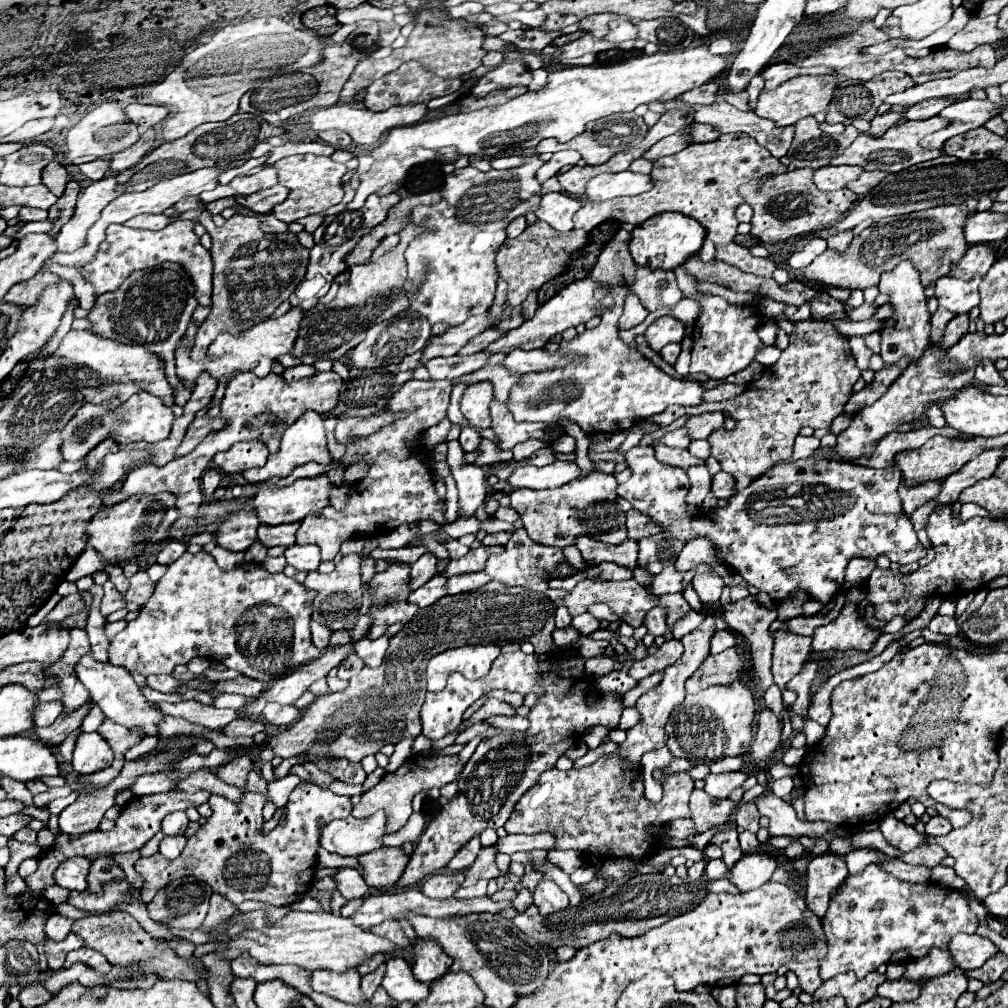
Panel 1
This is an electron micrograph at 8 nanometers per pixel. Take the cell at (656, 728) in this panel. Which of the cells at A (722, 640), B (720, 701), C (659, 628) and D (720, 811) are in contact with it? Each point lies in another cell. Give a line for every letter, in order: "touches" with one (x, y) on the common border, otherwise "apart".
A: touches (710, 641)
B: touches (668, 719)
C: apart
D: touches (688, 803)

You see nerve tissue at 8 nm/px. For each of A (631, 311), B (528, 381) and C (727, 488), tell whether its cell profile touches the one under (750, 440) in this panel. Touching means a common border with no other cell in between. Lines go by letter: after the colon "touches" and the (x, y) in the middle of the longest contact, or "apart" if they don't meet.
A: apart
B: touches (666, 408)
C: touches (732, 476)

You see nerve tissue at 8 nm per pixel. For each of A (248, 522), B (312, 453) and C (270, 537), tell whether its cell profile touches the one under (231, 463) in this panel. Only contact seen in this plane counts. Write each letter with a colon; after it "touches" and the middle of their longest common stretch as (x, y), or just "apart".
A: apart
B: touches (256, 466)
C: apart

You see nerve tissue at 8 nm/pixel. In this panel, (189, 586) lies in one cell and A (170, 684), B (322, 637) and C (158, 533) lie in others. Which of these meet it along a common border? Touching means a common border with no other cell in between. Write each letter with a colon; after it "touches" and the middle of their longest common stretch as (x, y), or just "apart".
A: touches (158, 673)
B: touches (312, 639)
C: apart

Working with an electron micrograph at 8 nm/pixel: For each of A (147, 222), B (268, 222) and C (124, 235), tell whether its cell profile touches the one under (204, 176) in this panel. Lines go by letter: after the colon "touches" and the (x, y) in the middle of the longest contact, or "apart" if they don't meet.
A: touches (143, 213)
B: apart
C: touches (101, 242)

